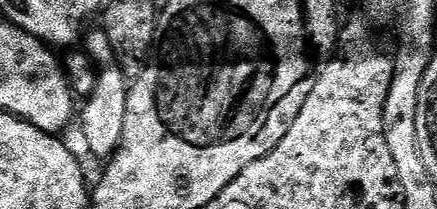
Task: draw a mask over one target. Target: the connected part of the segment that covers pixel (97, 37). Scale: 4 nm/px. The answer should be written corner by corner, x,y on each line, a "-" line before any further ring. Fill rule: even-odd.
95,30
95,32
88,31
85,36
87,45
85,45
85,51
98,69
99,77
97,78
97,86
93,90
91,96
86,97
84,106
81,108
81,116
83,112
83,140
87,143
87,148
95,156
104,156
104,158
110,158
115,155
119,150
119,143
123,137
123,131
125,130
125,106
127,105
127,94
129,91
129,77
125,75
122,67
117,63
117,57
113,46
109,46
109,38
101,30

